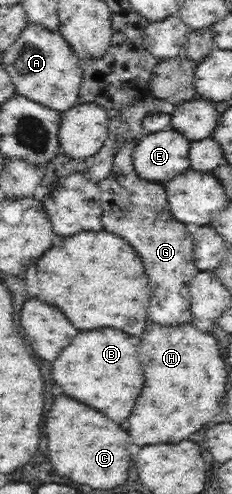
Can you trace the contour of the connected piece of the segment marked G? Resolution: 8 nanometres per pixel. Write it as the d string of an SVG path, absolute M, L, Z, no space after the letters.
M124 142L122 150L116 155L113 162L112 172L100 180L100 204L104 214L102 214L102 224L106 232L112 232L116 236L124 236L126 242L130 242L136 252L140 252L140 258L146 266L146 274L150 278L150 286L154 290L152 302L148 308L148 326L160 324L160 326L183 326L190 324L195 317L191 311L191 280L197 275L199 270L194 264L192 237L184 223L177 221L170 212L167 201L167 192L162 188L161 183L148 183L136 175L132 166L132 150L134 144Z

